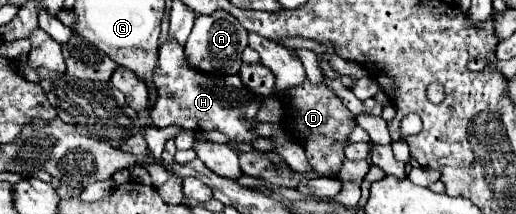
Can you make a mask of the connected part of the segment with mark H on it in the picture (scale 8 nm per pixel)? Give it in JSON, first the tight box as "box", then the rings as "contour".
{"box":[150,40,260,144],"contour":[[[166,40],[160,48],[160,58],[154,70],[154,84],[158,88],[158,102],[150,110],[152,122],[158,128],[164,126],[182,126],[188,130],[218,130],[232,140],[252,144],[258,136],[252,132],[256,126],[256,112],[260,108],[260,100],[242,84],[240,76],[210,76],[192,70],[186,64],[184,48],[178,42]]]}

